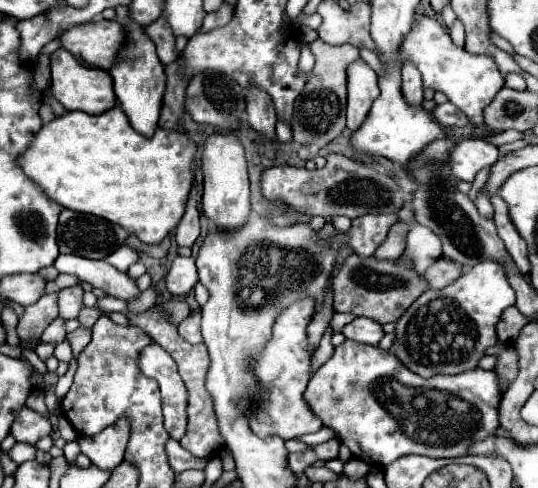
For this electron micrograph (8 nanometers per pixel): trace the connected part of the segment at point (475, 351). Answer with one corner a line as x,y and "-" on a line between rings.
482,261
452,285
438,291
424,291
406,309
396,323
394,353
408,369
422,377
474,369
484,349
496,345
496,323
510,305
514,305
514,289
506,279
504,267
496,261

